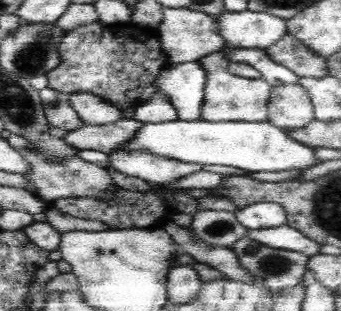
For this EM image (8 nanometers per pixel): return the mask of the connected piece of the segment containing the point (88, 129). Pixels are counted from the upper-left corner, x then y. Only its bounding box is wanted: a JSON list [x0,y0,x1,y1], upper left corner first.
[63,119,141,152]

